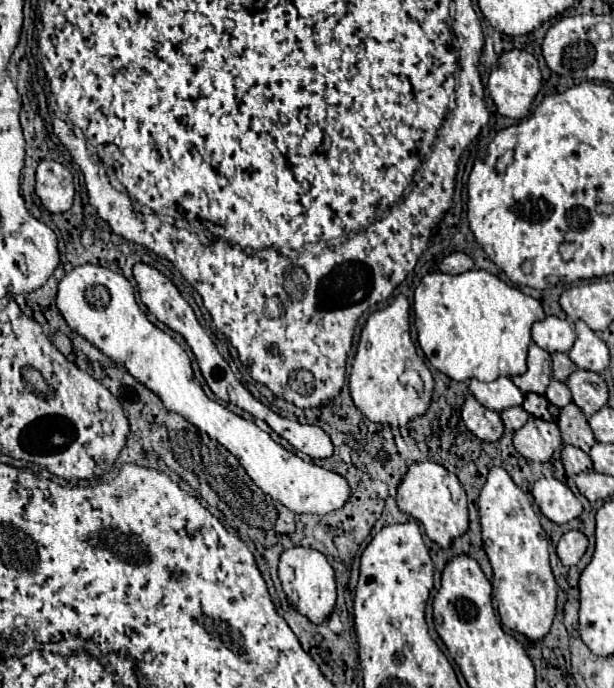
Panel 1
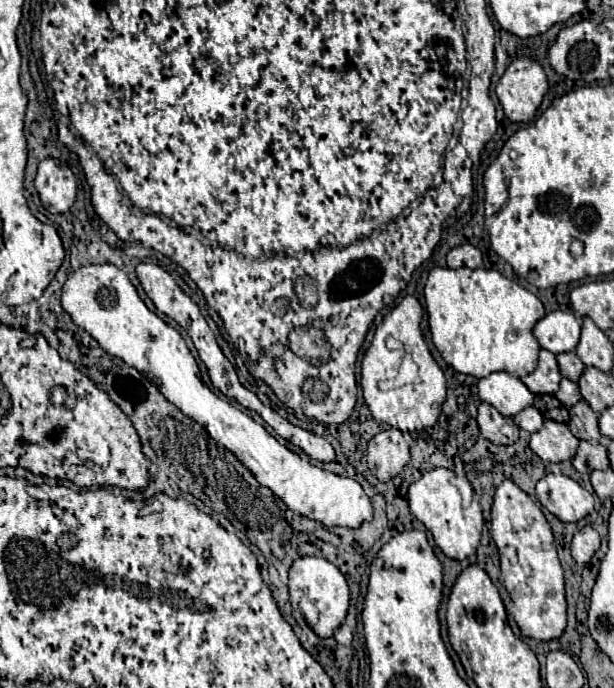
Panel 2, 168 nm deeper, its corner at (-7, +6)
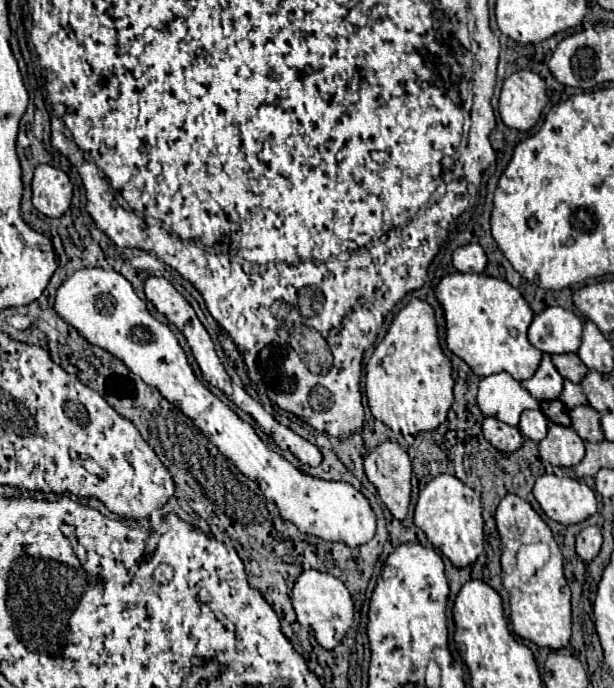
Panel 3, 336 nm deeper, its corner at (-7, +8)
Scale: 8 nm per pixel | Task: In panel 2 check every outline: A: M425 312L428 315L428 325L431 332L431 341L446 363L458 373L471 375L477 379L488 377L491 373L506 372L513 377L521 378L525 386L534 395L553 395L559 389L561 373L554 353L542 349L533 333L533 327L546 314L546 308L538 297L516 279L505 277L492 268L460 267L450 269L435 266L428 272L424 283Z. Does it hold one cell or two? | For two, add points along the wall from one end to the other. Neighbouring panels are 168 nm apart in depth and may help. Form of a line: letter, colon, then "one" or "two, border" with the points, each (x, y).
A: two, border (541, 347), (537, 353), (536, 366), (529, 374), (525, 374), (521, 378)

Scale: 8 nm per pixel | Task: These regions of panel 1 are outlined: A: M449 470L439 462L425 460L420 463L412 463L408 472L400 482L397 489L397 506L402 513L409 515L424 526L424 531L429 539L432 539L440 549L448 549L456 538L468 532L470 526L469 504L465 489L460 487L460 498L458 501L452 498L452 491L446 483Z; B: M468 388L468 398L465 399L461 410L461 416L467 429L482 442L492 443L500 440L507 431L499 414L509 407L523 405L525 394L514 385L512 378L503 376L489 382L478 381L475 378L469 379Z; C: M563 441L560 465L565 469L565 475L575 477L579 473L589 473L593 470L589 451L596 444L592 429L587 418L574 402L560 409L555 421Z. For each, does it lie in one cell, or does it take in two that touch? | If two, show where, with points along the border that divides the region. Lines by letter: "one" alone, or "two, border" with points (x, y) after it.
A: one
B: two, border (469, 394), (483, 406), (499, 413)
C: two, border (563, 444), (576, 446), (588, 453)

